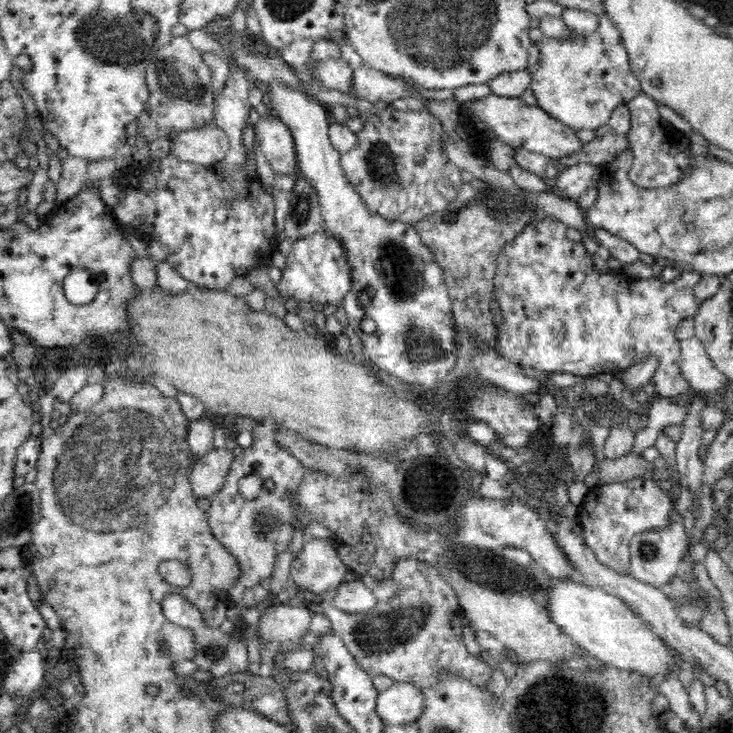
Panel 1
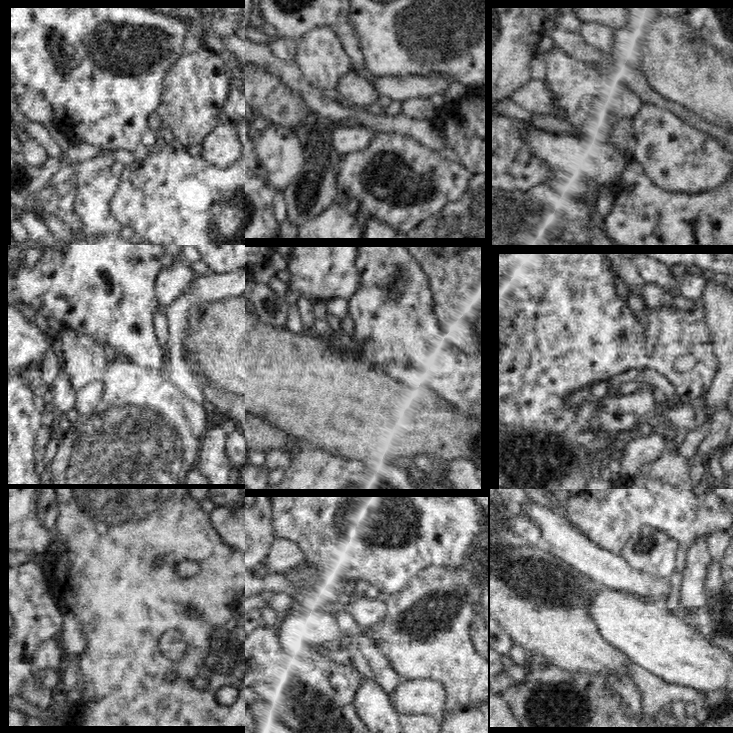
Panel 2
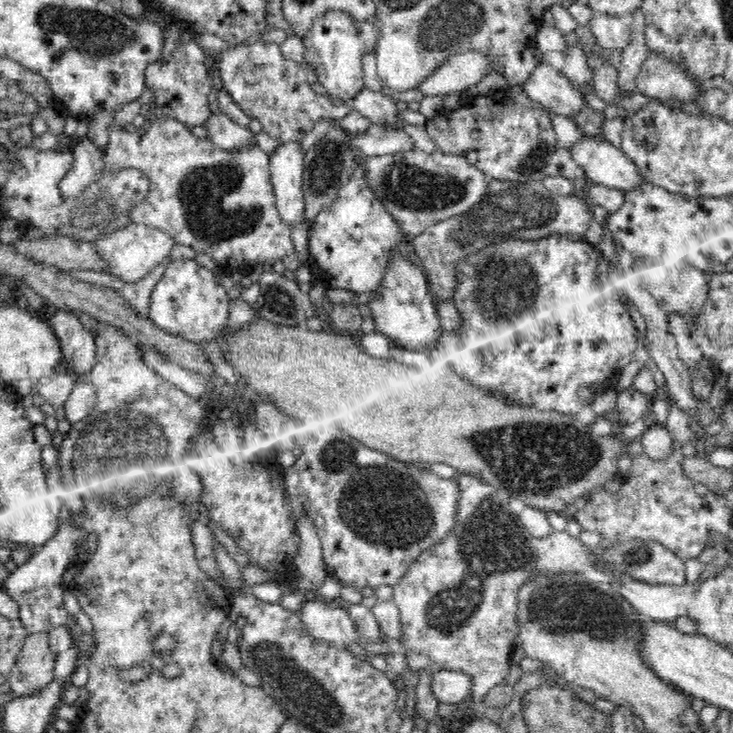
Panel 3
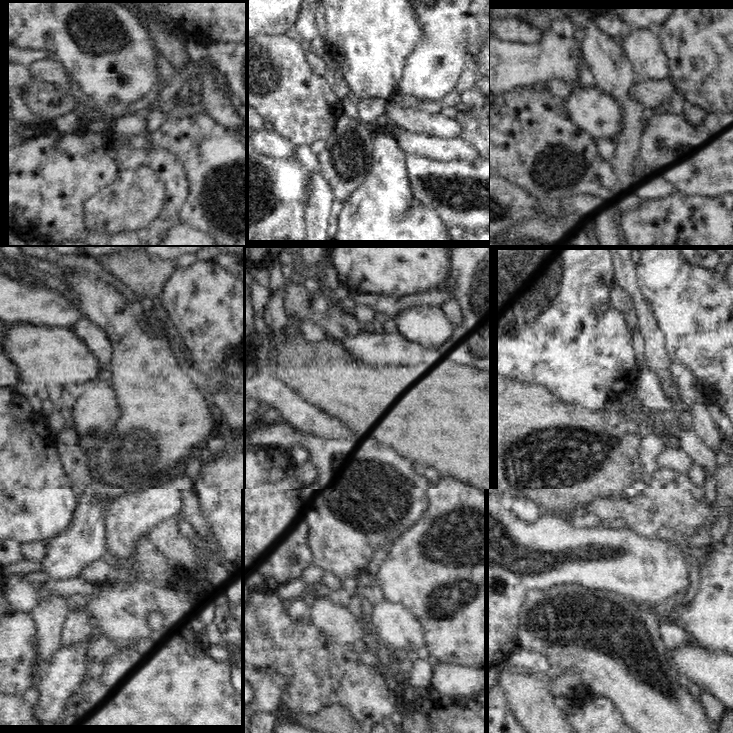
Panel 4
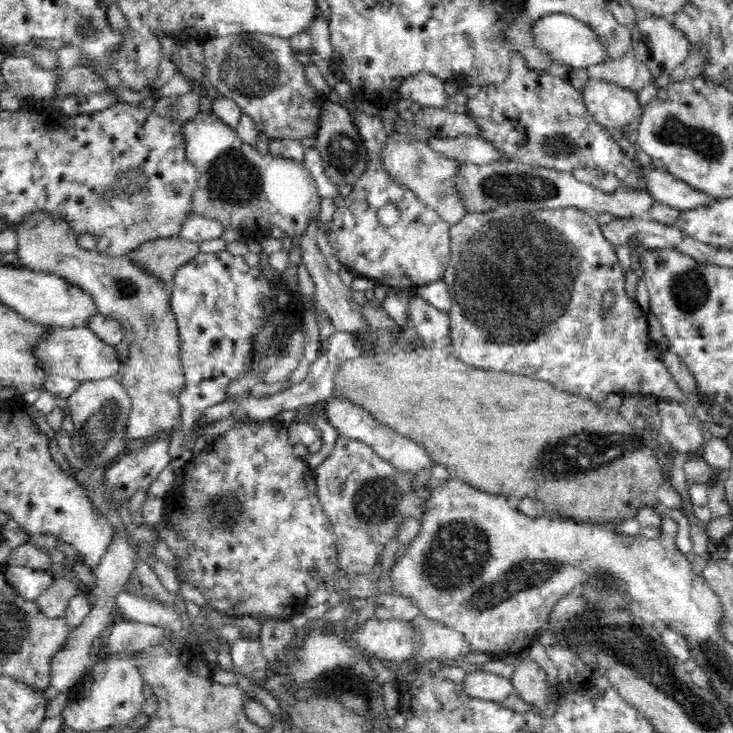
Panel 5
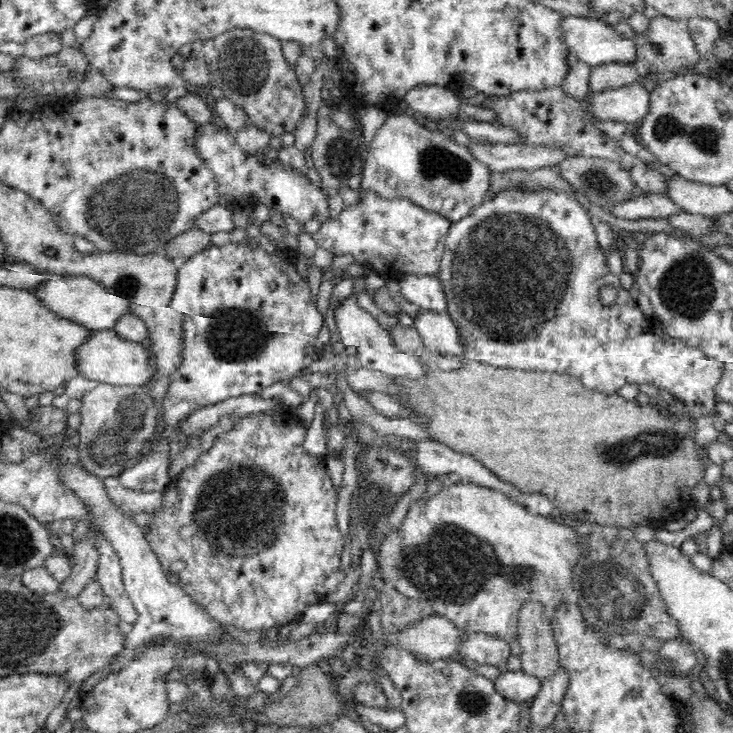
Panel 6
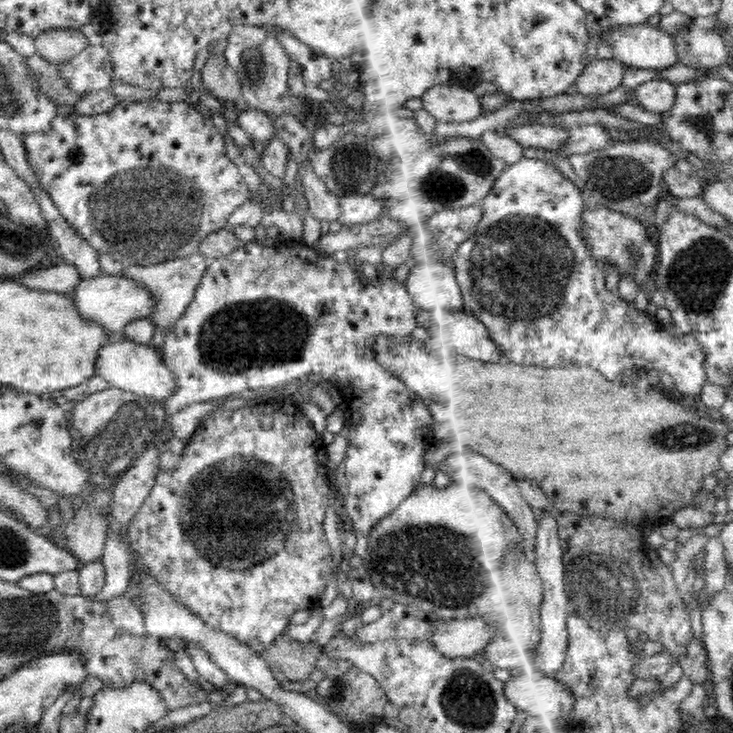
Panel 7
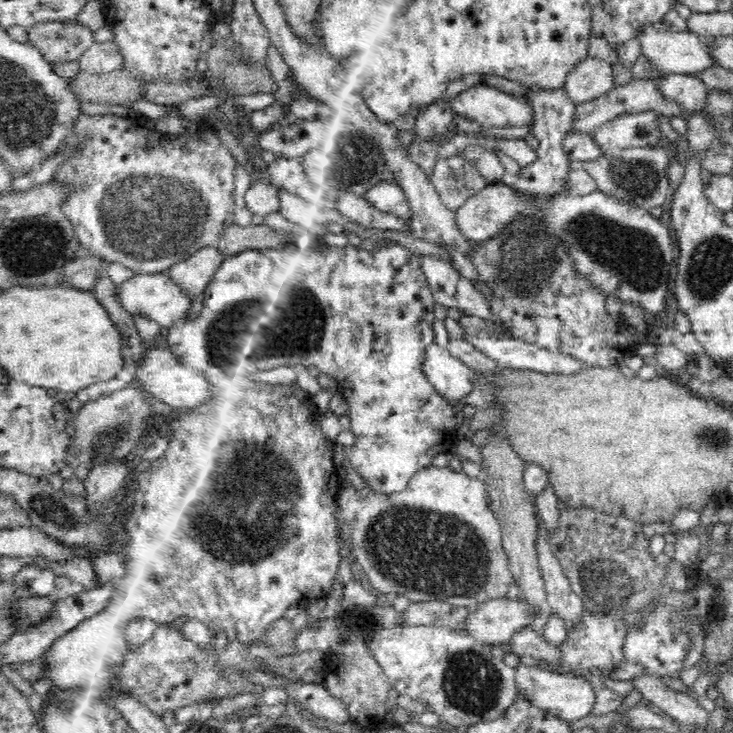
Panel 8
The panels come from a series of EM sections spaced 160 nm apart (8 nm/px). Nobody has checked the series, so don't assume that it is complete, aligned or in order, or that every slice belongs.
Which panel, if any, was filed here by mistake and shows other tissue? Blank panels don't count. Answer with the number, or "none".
none

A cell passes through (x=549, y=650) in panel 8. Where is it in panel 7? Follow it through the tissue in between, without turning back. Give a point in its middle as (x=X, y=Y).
(x=502, y=652)

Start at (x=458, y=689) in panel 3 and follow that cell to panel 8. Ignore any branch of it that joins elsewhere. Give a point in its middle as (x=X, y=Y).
(x=567, y=698)

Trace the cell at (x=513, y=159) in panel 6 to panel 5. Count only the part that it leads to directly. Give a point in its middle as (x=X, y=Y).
(x=468, y=149)

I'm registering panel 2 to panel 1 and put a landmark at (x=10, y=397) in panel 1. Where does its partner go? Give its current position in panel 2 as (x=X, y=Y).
(x=14, y=397)

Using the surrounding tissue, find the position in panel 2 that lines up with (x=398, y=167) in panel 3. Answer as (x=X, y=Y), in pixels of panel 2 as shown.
(x=398, y=163)

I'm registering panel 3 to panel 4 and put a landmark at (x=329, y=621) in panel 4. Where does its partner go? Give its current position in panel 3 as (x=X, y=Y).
(x=350, y=630)

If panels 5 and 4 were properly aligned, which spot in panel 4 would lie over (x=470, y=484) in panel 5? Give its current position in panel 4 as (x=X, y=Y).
(x=465, y=481)

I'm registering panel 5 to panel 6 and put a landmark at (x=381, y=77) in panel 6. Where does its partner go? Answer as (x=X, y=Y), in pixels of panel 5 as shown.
(x=389, y=78)

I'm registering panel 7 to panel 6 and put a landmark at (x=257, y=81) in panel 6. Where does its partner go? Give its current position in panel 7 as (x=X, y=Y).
(x=266, y=86)

